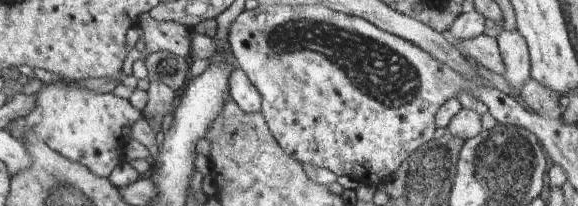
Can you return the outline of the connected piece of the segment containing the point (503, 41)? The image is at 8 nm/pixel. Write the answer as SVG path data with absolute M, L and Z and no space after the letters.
M515 29L501 30L495 38L505 69L501 76L510 88L509 94L518 94L521 86L527 81L530 72L529 48L522 35Z

